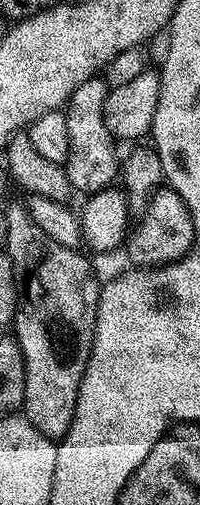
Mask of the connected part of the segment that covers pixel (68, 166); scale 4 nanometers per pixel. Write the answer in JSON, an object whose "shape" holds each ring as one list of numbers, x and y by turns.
{"shape":[[98,75,75,87,75,91,71,91,69,100,63,106,67,119,67,135,71,139,69,160,64,164,65,173,74,190,81,195,98,193,101,189,110,188,119,177,119,157,117,161,116,149,118,146,111,131,107,131,107,123,103,119,105,96,109,91,104,76]]}

